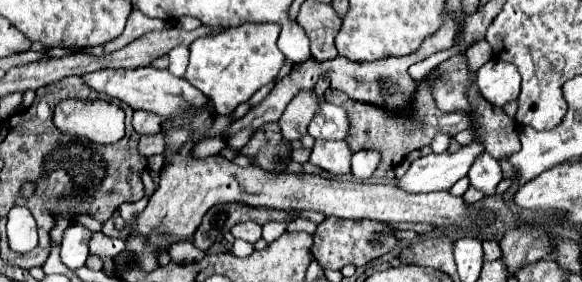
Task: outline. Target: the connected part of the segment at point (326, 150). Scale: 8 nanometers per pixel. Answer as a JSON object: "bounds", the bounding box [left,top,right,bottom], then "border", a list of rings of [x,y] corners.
{"bounds":[310,140,350,174],"border":[[[316,140],[310,162],[330,174],[346,174],[350,172],[350,148],[344,140]]]}

